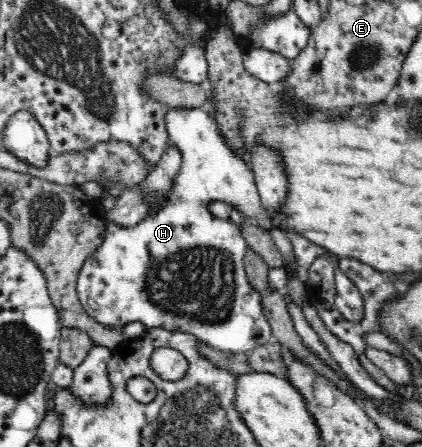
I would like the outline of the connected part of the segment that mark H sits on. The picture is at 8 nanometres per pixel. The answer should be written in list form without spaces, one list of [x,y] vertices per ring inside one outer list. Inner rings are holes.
[[[170,108],[165,119],[182,159],[178,173],[172,177],[172,187],[162,197],[142,191],[142,200],[150,211],[138,225],[115,232],[108,224],[104,241],[88,256],[80,270],[77,294],[83,308],[98,323],[108,327],[121,330],[130,321],[141,321],[148,328],[192,334],[204,344],[223,352],[247,353],[274,339],[271,325],[246,276],[243,259],[249,245],[241,228],[231,221],[214,217],[209,205],[212,202],[230,204],[267,232],[275,227],[272,217],[261,205],[250,163],[228,147],[214,117],[202,108]]]

